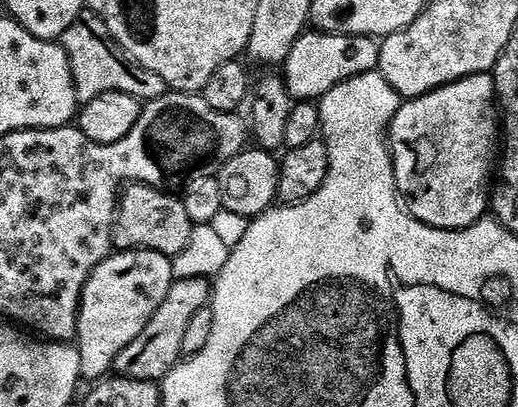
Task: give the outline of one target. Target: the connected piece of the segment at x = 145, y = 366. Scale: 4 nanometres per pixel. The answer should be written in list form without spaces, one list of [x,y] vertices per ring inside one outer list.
[[[176,278],[165,301],[157,309],[157,313],[153,313],[145,329],[141,329],[141,333],[137,333],[137,337],[133,337],[133,341],[129,341],[125,349],[121,349],[113,364],[114,374],[148,385],[154,384],[154,379],[155,382],[162,381],[175,368],[175,364],[180,362],[183,355],[182,342],[189,321],[199,309],[210,304],[212,294],[212,284],[206,278]]]

